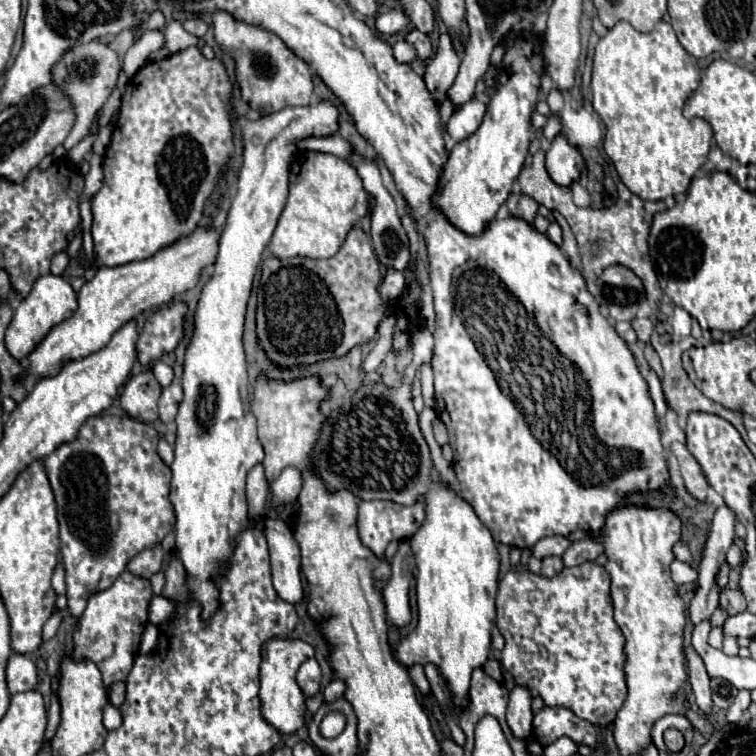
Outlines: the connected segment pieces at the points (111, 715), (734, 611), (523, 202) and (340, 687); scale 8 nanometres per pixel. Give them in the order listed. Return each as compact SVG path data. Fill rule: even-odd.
M108 705L108 707L104 709L104 727L106 727L108 731L112 731L112 729L118 729L118 727L120 727L120 723L122 723L120 711L118 711L116 707Z
M722 589L720 591L720 607L728 613L728 615L738 615L742 611L746 611L746 599L740 593L740 589Z
M512 193L506 201L506 207L512 217L520 217L520 219L528 221L530 225L534 225L534 217L538 213L538 203L534 199L520 195L520 193Z
M336 679L324 689L324 701L336 701L342 697L342 693L344 693L344 683Z

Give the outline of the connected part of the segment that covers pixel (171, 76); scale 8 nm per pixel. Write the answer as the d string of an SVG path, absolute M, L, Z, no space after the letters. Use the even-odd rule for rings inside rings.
M188 47L164 61L146 63L126 85L120 115L104 155L104 185L92 201L92 239L96 265L116 267L142 261L192 233L202 221L206 199L222 179L222 169L234 153L232 81L220 59L206 59L198 47Z

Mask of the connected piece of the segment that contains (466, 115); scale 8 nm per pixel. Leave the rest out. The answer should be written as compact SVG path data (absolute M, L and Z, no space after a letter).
M470 99L468 103L456 107L448 121L448 127L446 127L448 135L456 143L464 141L464 137L470 137L480 127L480 121L484 119L484 109L486 109L486 105L478 99Z

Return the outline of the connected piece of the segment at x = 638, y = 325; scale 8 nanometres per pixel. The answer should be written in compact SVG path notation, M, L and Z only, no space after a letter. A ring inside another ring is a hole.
M636 317L634 321L632 321L632 327L634 327L634 331L636 331L636 335L638 335L638 339L640 341L644 341L644 343L648 343L648 339L650 339L650 335L652 335L652 323L650 323L650 319L646 319L646 317Z

